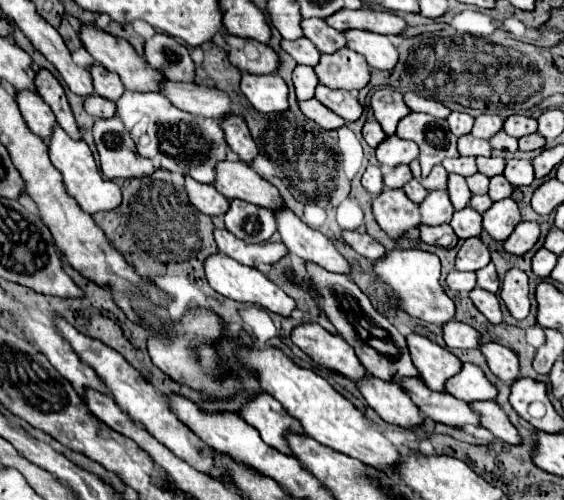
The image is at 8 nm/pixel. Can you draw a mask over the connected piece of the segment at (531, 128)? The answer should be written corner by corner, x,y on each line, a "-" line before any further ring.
510,115
510,117
504,119
502,131
516,137
516,139
524,137
524,135
530,135
530,133
536,131
536,119
526,117
526,115

